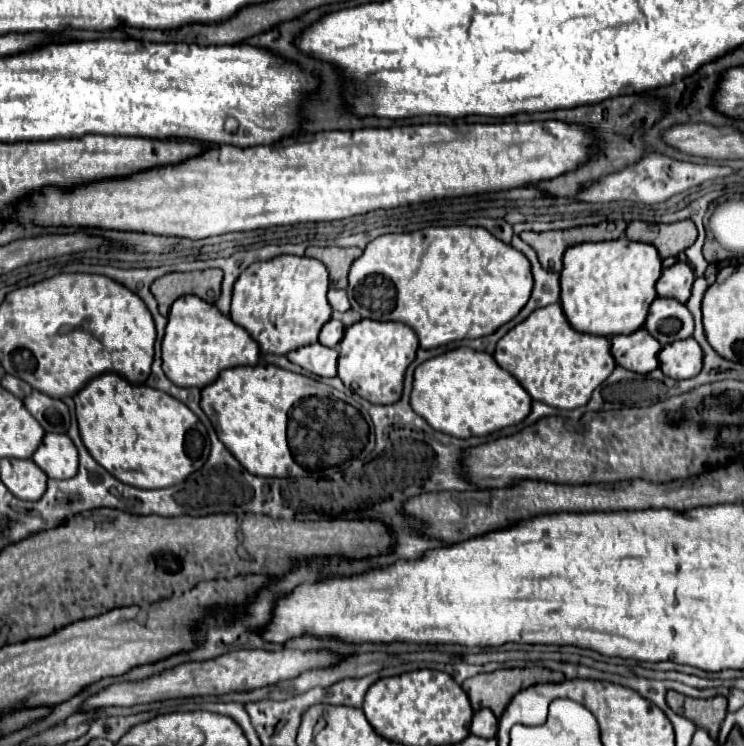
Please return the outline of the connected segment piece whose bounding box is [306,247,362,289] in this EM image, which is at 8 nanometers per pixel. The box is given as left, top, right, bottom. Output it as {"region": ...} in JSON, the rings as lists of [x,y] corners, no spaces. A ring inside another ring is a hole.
{"region":[[[308,247],[306,257],[322,261],[330,273],[330,287],[346,289],[348,287],[348,269],[354,259],[362,255],[358,247]]]}

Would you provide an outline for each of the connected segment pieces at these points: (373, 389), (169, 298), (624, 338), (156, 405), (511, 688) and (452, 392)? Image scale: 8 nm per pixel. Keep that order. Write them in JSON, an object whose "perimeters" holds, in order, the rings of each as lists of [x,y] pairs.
{"perimeters":[[[[362,319],[350,325],[340,341],[340,357],[338,357],[338,377],[342,383],[358,393],[362,399],[370,403],[388,405],[402,395],[404,373],[408,365],[414,361],[418,349],[416,333],[404,323],[382,323],[372,319]]],[[[206,269],[192,273],[166,273],[152,283],[152,295],[158,301],[158,311],[166,317],[170,305],[182,295],[198,295],[206,303],[216,303],[220,297],[222,271]]],[[[638,329],[630,335],[614,335],[612,343],[612,357],[624,369],[634,373],[650,373],[658,367],[658,351],[662,345],[646,333],[646,329]]],[[[104,373],[94,377],[74,395],[76,417],[80,437],[88,453],[118,481],[138,489],[162,489],[182,483],[190,473],[198,471],[210,453],[210,439],[206,427],[182,401],[170,397],[164,391],[156,391],[148,385],[132,385],[116,373]]],[[[498,669],[470,677],[462,683],[462,689],[470,691],[468,697],[474,711],[486,707],[500,717],[516,693],[516,669]]],[[[454,349],[418,365],[410,393],[412,409],[432,429],[460,439],[482,437],[518,425],[528,417],[530,403],[530,395],[508,371],[498,367],[492,355],[472,349]]]]}

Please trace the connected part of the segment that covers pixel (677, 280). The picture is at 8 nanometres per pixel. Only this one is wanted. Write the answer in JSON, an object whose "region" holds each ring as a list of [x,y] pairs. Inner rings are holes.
{"region":[[[676,261],[672,267],[662,271],[662,277],[656,283],[658,297],[670,297],[680,303],[686,303],[694,283],[694,271],[688,263]]]}

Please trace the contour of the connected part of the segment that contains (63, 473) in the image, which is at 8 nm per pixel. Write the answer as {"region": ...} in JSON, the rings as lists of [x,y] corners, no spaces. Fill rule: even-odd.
{"region":[[[46,433],[32,461],[52,479],[70,479],[78,471],[78,451],[66,433]]]}

